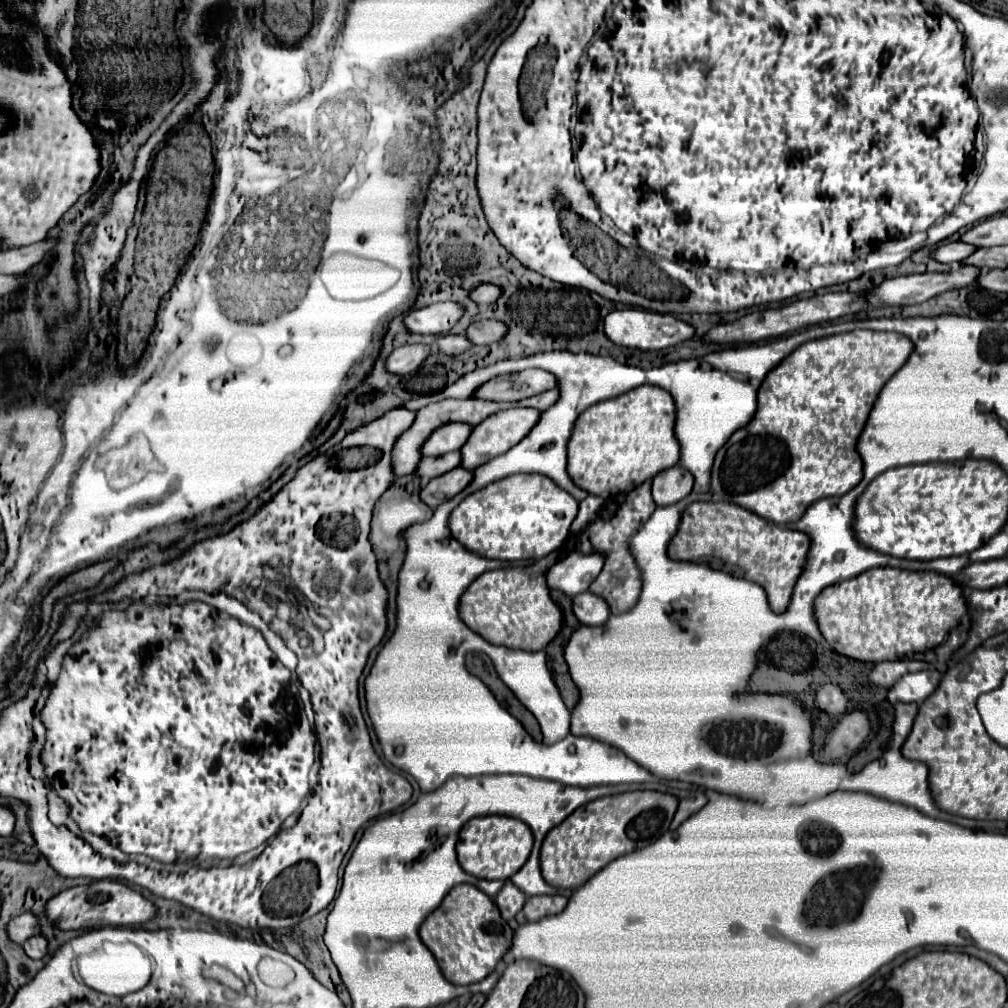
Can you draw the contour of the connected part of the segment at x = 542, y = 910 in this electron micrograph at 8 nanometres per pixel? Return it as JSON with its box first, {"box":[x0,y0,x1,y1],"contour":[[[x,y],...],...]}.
{"box":[517,894,567,922],"contour":[[[559,894],[557,896],[529,896],[523,910],[517,914],[517,918],[519,920],[525,918],[525,922],[535,922],[545,916],[563,912],[565,906],[567,906],[567,898]]]}

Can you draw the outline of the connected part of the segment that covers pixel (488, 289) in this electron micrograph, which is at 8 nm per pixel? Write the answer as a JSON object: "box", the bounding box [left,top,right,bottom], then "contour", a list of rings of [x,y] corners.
{"box":[469,284,499,306],"contour":[[[483,284],[483,286],[477,286],[475,290],[471,290],[469,298],[479,306],[487,306],[499,298],[499,288],[495,288],[491,284]]]}

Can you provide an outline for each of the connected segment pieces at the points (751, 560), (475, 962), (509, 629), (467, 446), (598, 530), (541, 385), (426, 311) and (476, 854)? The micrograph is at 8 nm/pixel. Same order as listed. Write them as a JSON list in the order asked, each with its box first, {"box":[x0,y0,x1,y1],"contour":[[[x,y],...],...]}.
[{"box":[669,502,809,612],"contour":[[[693,502],[685,508],[679,528],[669,542],[671,560],[703,562],[711,568],[751,580],[767,592],[773,612],[785,612],[791,600],[791,586],[805,564],[809,538],[803,532],[777,526],[731,502]]]},{"box":[419,884,513,984],"contour":[[[457,884],[449,890],[443,902],[425,918],[419,928],[423,944],[433,952],[443,976],[451,984],[473,984],[493,972],[497,962],[509,950],[513,930],[499,916],[495,902],[471,884]]]},{"box":[459,554,563,650],"contour":[[[549,554],[531,566],[499,568],[481,574],[461,596],[459,616],[479,636],[495,646],[519,650],[543,650],[559,632],[563,616],[559,606],[549,598],[545,582],[547,568],[557,562],[557,554]]]},{"box":[461,408,541,470],"contour":[[[511,408],[511,410],[503,410],[497,414],[491,414],[489,418],[485,418],[481,424],[477,424],[467,442],[461,446],[461,468],[465,470],[475,470],[477,466],[485,464],[487,460],[507,452],[511,446],[515,446],[519,440],[523,440],[523,436],[527,436],[527,432],[535,426],[535,420],[539,420],[541,412],[535,412],[531,408]]]},{"box":[587,480,657,614],"contour":[[[647,480],[647,482],[639,484],[637,488],[633,488],[631,492],[609,498],[605,502],[605,506],[599,510],[597,518],[587,526],[587,534],[589,534],[589,542],[593,544],[593,550],[605,558],[603,570],[593,580],[589,592],[603,598],[609,606],[611,614],[623,614],[623,612],[631,610],[639,598],[641,574],[639,574],[639,568],[627,548],[627,540],[631,534],[635,534],[649,520],[649,516],[653,514],[655,508],[657,506],[651,498],[651,482]]]},{"box":[471,370,557,402],"contour":[[[523,370],[513,374],[497,376],[485,384],[481,384],[471,398],[479,400],[495,400],[495,402],[517,402],[527,396],[535,396],[543,390],[557,388],[555,378],[545,370]]]},{"box":[403,302,463,336],"contour":[[[439,302],[427,308],[421,308],[421,310],[411,310],[403,318],[403,324],[413,334],[435,334],[437,336],[437,334],[449,332],[461,314],[463,314],[461,304]]]},{"box":[457,816,533,880],"contour":[[[479,816],[471,818],[459,832],[457,860],[461,868],[475,878],[485,880],[509,880],[529,858],[533,848],[533,834],[527,824],[511,816]]]}]

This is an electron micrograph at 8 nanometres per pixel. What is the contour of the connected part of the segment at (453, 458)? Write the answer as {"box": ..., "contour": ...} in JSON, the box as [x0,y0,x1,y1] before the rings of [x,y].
{"box":[415,452,459,478],"contour":[[[447,452],[445,456],[439,456],[439,458],[421,458],[417,468],[415,468],[415,474],[419,478],[435,478],[451,468],[457,468],[459,466],[459,452]]]}

